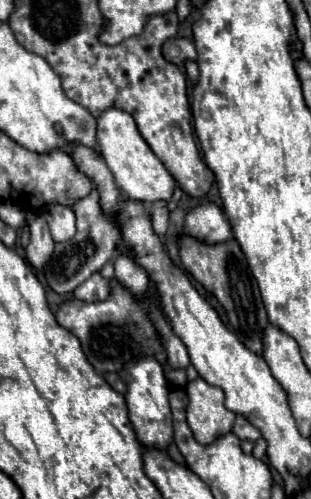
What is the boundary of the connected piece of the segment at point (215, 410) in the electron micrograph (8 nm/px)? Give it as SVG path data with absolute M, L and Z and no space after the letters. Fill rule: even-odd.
M202 378L188 382L188 426L200 444L212 444L230 432L236 414L224 406L224 392Z

